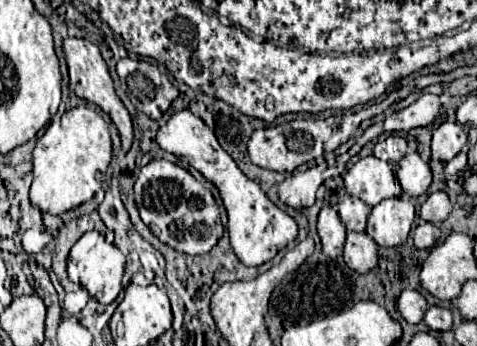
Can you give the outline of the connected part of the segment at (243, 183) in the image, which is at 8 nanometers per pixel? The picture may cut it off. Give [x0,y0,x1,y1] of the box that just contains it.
[156,110,298,266]

